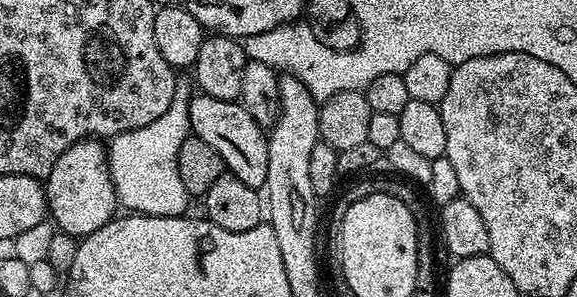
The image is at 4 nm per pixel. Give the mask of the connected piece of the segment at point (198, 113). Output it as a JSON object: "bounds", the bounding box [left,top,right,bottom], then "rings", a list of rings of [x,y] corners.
{"bounds":[187,93,268,187],"rings":[[[197,93],[187,99],[192,134],[206,140],[218,156],[222,156],[227,173],[238,176],[242,184],[263,187],[268,167],[268,140],[265,127],[254,124],[250,112],[239,101],[214,100],[214,96]]]}

